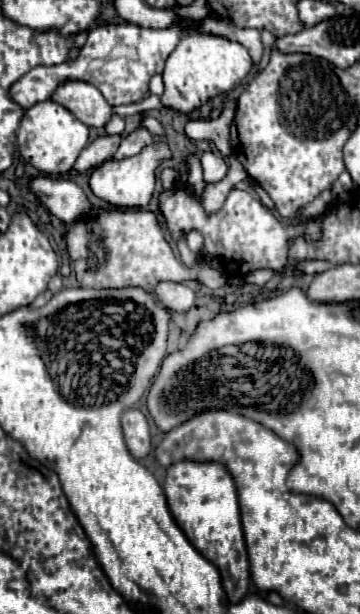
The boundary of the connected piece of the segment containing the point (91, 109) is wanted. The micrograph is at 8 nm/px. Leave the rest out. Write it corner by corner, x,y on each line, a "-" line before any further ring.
71,80
63,88
55,88
53,102
65,106
77,120
87,126
105,126
111,118
111,106
103,100
103,94
93,84
83,84
83,80

